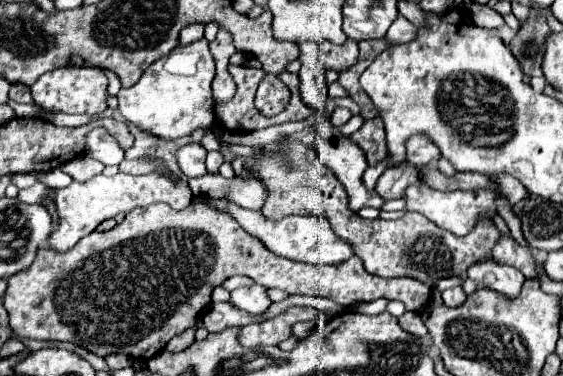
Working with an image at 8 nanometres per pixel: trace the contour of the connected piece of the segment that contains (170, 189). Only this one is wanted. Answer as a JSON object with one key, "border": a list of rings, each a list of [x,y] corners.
{"border":[[[154,170],[154,172],[142,174],[142,176],[118,172],[116,176],[106,178],[106,176],[98,174],[88,182],[72,182],[70,186],[66,186],[62,190],[54,190],[52,198],[58,206],[60,224],[50,234],[50,248],[64,252],[64,250],[70,250],[80,238],[94,232],[96,226],[108,218],[114,218],[118,214],[128,214],[134,208],[146,208],[156,202],[166,202],[174,210],[182,210],[192,202],[194,196],[192,196],[192,190],[188,188],[186,180],[172,180],[166,172]]]}

